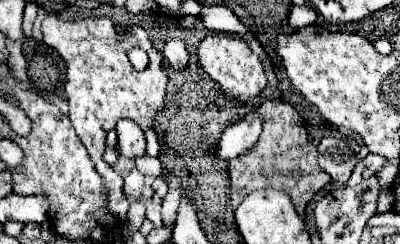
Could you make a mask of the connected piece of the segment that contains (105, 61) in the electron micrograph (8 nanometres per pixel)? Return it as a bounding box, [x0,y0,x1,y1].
[43,16,167,222]

